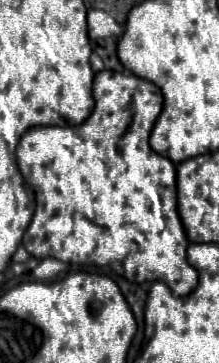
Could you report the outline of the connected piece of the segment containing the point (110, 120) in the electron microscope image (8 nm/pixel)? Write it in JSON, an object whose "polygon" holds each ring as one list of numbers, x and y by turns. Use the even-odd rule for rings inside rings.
{"polygon":[[101,70,93,80,93,98,93,114,83,124,67,128,37,126,27,130,17,144,19,170,37,190,37,208,23,236,23,246,39,260,53,256,63,262,111,266,129,282,163,282,177,298,189,296,199,284,199,274,187,262,189,240,177,210,175,164,149,146,151,128,163,110,163,94,149,80],[125,110,129,110,131,122,119,136,119,112]]}

